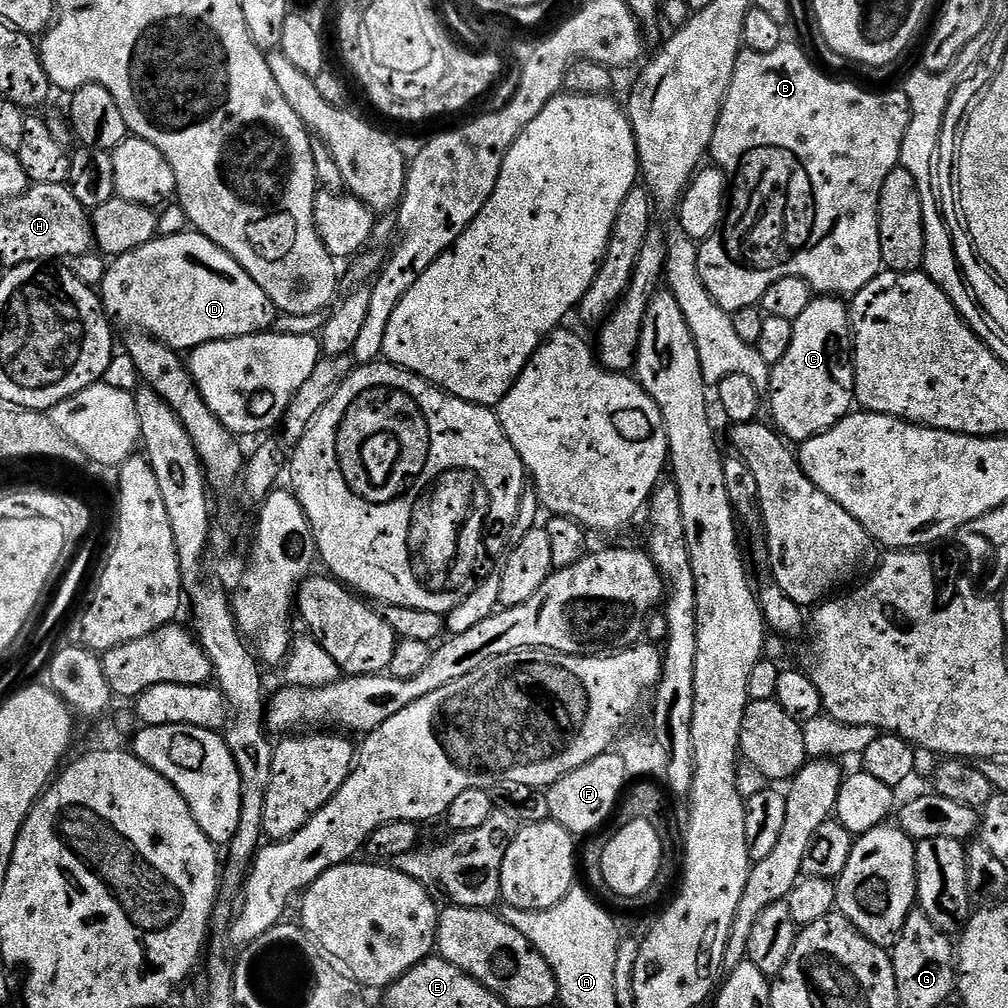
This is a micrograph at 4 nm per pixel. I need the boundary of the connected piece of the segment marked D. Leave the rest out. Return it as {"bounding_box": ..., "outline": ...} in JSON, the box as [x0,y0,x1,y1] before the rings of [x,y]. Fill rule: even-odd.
{"bounding_box":[98,230,278,352],"outline":[[[195,230],[170,236],[157,236],[145,246],[115,257],[108,266],[98,292],[105,315],[145,335],[155,337],[179,352],[191,352],[204,343],[244,337],[269,331],[278,315],[274,302],[254,278],[226,250]]]}

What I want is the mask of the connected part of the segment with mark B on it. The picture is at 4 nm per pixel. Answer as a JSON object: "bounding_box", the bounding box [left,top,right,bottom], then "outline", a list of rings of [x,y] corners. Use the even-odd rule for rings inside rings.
{"bounding_box":[698,42,911,314],"outline":[[[785,42],[778,50],[770,50],[770,54],[741,51],[734,66],[732,81],[720,111],[720,117],[714,130],[710,160],[715,167],[721,168],[730,181],[730,199],[726,204],[726,215],[722,225],[724,240],[717,239],[717,244],[709,243],[709,248],[701,247],[698,251],[698,274],[706,286],[706,290],[718,302],[723,312],[729,314],[759,305],[766,290],[778,278],[802,278],[813,293],[821,296],[851,298],[867,286],[875,276],[879,276],[882,262],[882,242],[880,241],[880,195],[882,182],[886,174],[890,174],[900,163],[900,147],[906,134],[907,124],[911,121],[911,108],[903,90],[896,92],[867,92],[856,84],[847,84],[844,80],[831,80],[824,72],[819,72],[808,61],[808,56],[796,44]]]}

